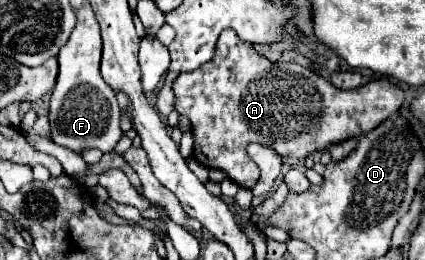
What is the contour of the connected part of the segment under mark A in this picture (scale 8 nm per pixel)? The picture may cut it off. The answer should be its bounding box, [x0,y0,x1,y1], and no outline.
[172,28,404,188]

